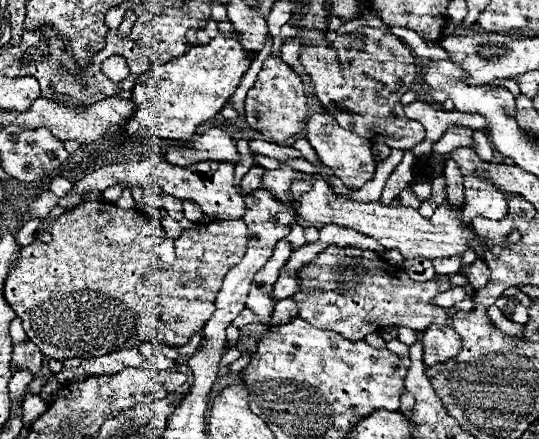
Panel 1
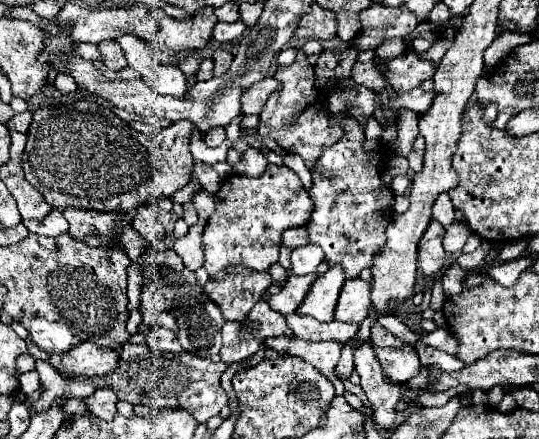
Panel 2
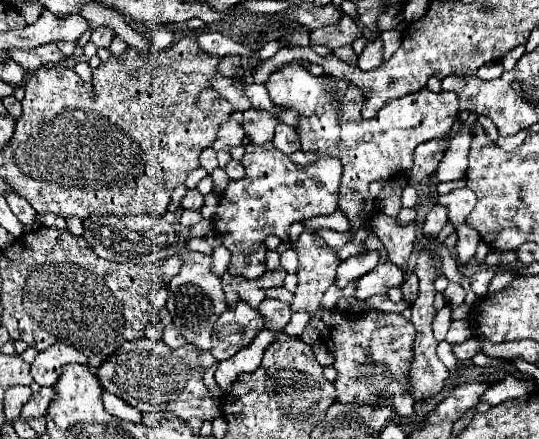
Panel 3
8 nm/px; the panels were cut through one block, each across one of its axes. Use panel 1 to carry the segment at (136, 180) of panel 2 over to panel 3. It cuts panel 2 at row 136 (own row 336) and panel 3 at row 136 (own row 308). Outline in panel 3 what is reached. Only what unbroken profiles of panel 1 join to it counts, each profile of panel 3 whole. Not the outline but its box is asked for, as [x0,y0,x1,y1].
[2,36,232,218]

